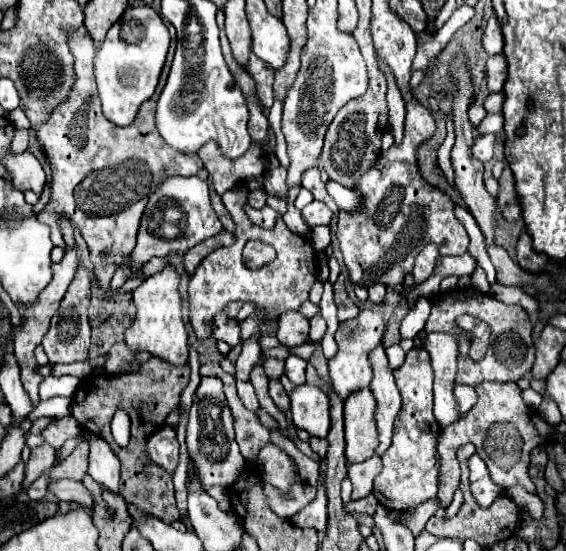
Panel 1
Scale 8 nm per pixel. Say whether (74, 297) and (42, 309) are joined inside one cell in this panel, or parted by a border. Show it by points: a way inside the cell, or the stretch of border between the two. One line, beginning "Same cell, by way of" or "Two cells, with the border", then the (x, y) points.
Two cells, with the border (42, 345), (43, 338), (49, 331), (51, 318), (59, 309), (61, 300), (65, 297), (65, 292), (69, 289), (69, 284), (73, 281), (80, 263)

